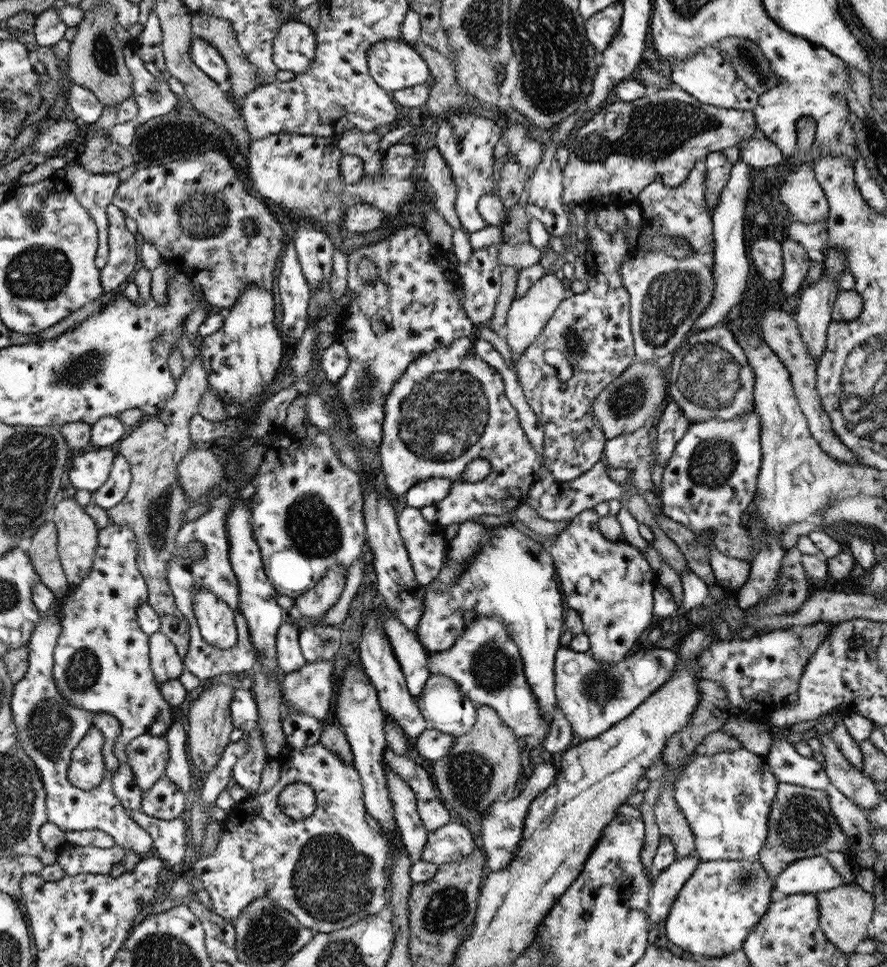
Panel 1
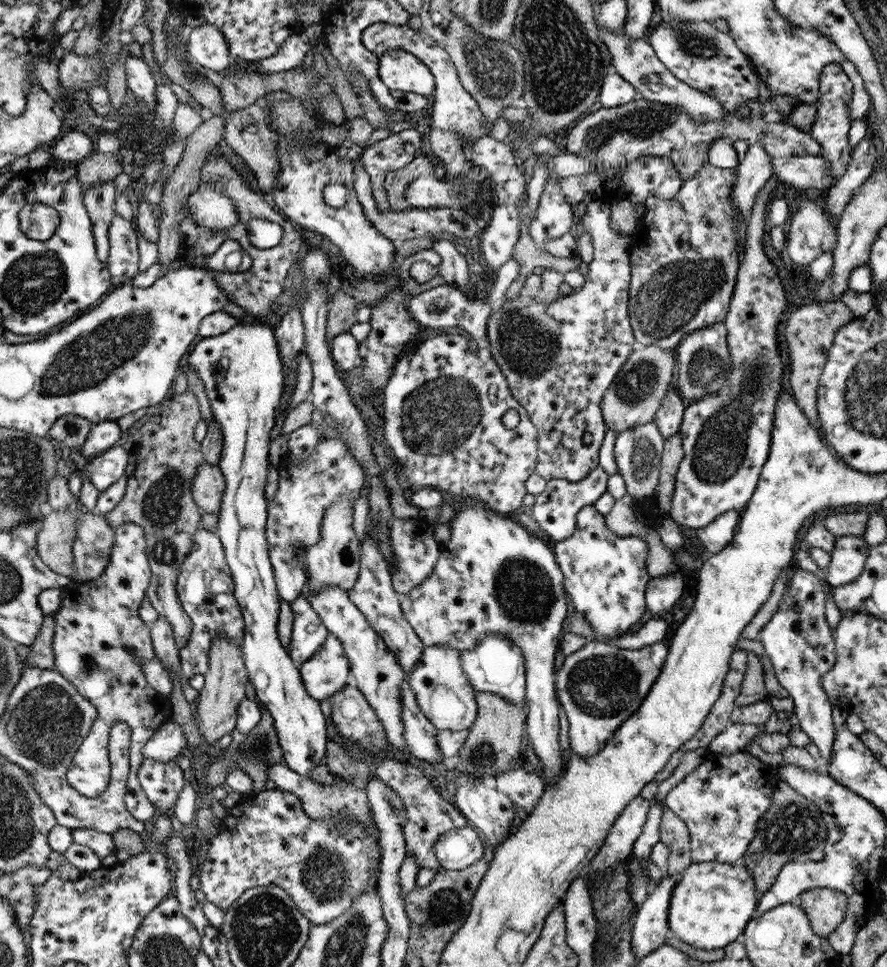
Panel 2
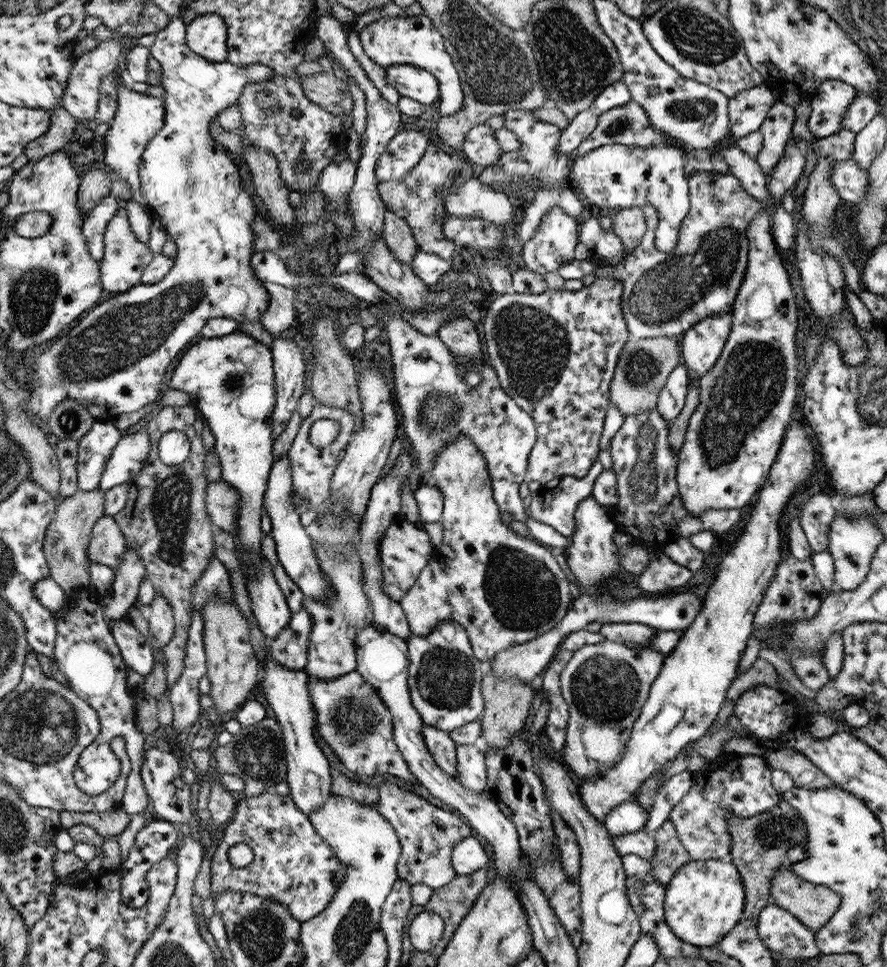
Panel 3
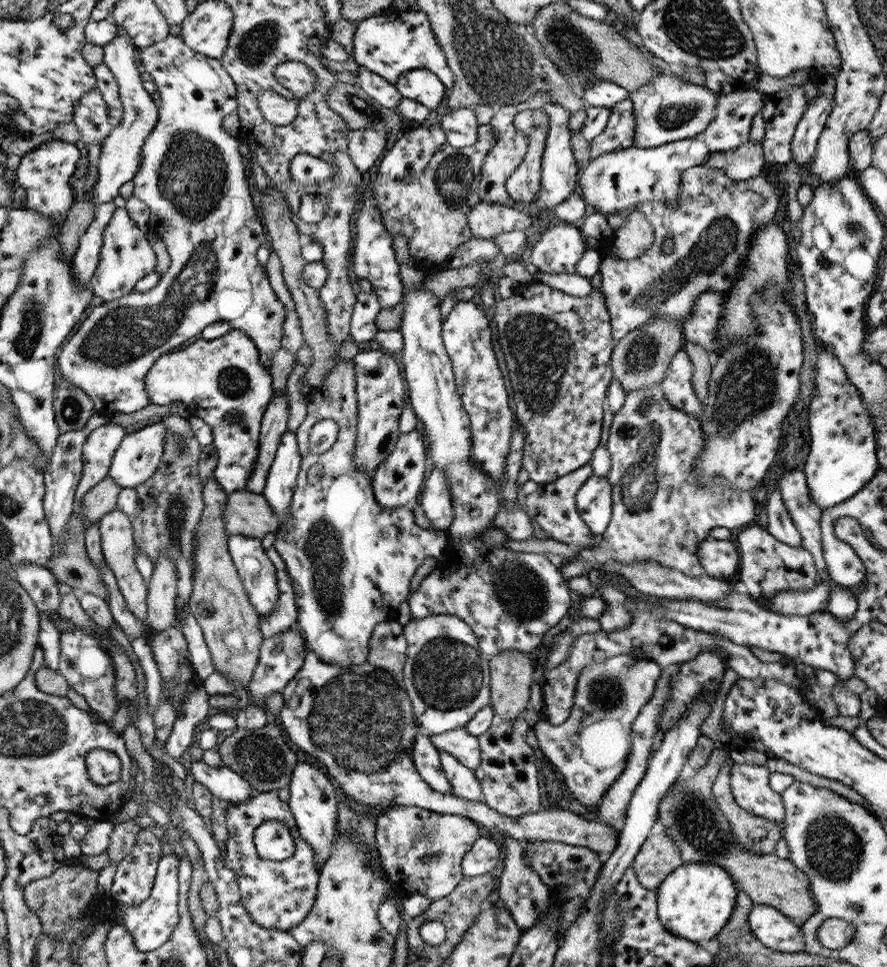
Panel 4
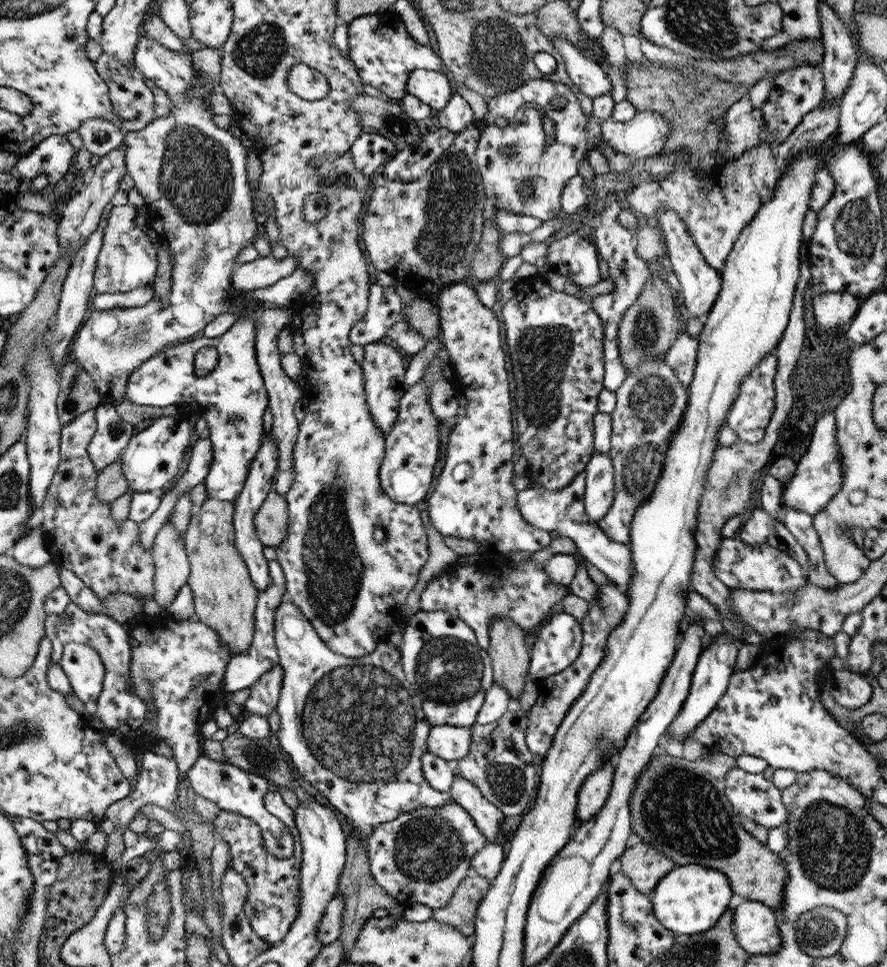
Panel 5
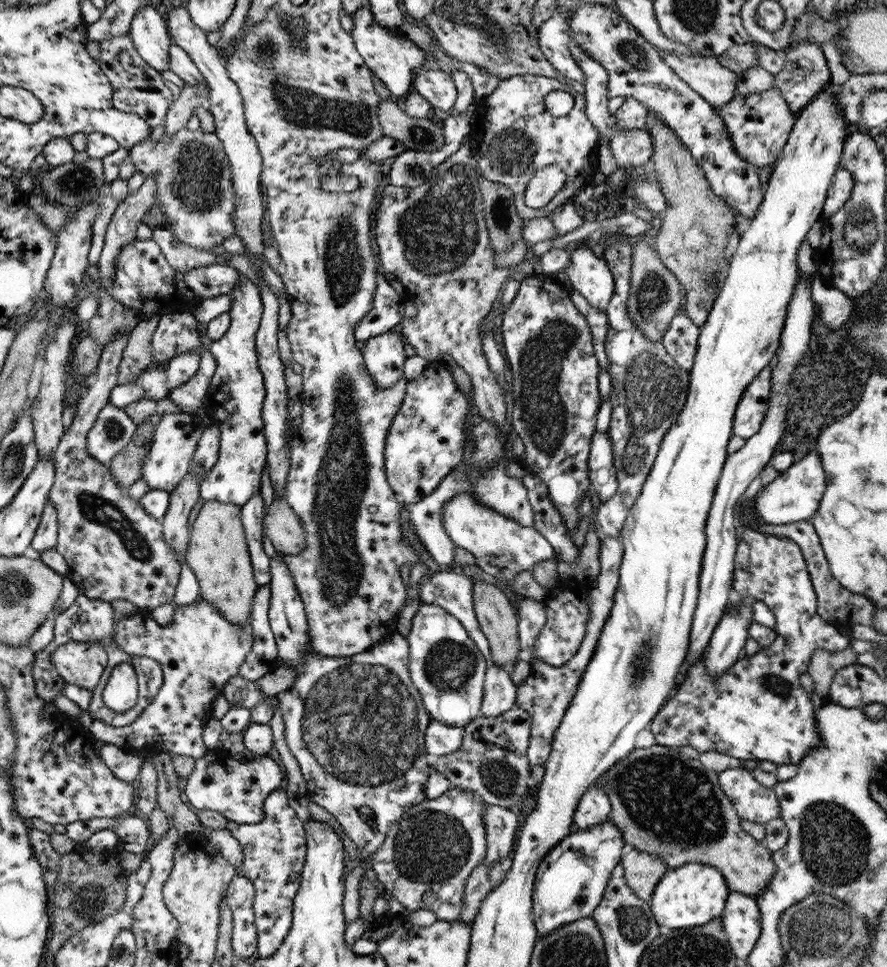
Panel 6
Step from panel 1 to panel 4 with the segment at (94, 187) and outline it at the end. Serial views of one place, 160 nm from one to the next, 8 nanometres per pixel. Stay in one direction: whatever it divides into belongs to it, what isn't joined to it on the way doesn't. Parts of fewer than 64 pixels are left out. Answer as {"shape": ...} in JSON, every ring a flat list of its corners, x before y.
{"shape":[[114,201,100,204,95,218,86,233,80,238,79,249,74,254,74,276,77,282,91,284,90,278,102,260,103,235,117,209]]}

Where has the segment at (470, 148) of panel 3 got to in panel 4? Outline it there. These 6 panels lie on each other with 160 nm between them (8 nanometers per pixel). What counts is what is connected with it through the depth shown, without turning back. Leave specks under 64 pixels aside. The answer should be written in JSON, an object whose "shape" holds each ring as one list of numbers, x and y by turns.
{"shape":[[466,107,447,109,442,115,441,128,446,133,447,144,458,148,475,143,479,126,475,111]]}

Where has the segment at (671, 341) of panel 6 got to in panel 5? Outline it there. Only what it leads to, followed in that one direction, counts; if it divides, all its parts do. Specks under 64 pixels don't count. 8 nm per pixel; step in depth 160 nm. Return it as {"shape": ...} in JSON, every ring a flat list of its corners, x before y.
{"shape":[[679,332,665,354,667,366,672,368,676,378,685,386,686,390,692,382,696,370,698,347,698,340,686,332]]}

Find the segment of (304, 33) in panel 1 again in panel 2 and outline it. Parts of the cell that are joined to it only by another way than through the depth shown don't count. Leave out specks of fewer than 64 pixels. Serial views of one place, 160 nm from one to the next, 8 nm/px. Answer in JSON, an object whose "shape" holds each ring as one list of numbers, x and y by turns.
{"shape":[[291,34,275,56,257,61,255,66,262,74,265,72,274,74,286,70,297,71,310,49,311,45,305,34]]}

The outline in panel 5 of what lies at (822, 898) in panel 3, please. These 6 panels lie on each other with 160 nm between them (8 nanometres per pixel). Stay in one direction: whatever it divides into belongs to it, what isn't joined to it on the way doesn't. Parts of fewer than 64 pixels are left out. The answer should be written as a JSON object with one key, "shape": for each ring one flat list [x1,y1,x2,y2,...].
{"shape":[[657,751,646,764,644,774,640,774,636,788,629,798,632,830,637,840,654,847,656,851,674,861,676,866,700,865,719,870,728,877,734,894,780,910,788,871,779,854,774,854,760,844,741,825,741,815,725,793,727,773,734,768,737,768,737,759,721,753,687,760]]}

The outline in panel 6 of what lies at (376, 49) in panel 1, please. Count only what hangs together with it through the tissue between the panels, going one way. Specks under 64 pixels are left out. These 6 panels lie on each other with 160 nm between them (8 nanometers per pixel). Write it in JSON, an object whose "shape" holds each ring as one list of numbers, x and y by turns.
{"shape":[[420,70,412,78,412,90,421,94,433,108,449,112,457,97,453,76,440,70]]}

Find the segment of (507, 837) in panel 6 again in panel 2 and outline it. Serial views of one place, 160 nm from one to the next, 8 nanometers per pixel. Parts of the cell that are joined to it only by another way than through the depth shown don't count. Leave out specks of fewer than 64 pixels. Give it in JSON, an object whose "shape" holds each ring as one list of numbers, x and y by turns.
{"shape":[[407,679,401,684,401,697,402,738,406,742,406,748,416,758,430,764,443,762,445,757,438,752,438,744,436,744,438,731,420,711]]}

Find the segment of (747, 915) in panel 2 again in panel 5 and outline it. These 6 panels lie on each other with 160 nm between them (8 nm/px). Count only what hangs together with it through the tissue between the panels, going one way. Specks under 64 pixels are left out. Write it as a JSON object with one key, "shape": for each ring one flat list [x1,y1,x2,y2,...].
{"shape":[[700,865,676,866,656,885,651,895,653,911,660,924,674,934,703,933,712,928,729,909,733,890,719,870]]}

